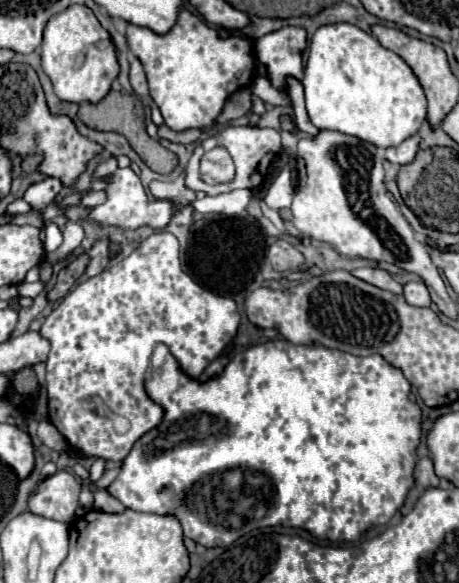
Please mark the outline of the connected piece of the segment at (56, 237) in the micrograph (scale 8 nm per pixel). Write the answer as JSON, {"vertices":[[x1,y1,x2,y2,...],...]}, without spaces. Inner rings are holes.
{"vertices":[[51,223,46,227,45,250,47,250,47,252,53,252,53,250,57,250,57,248,61,246,61,242,63,242,63,236,61,236,59,226]]}

